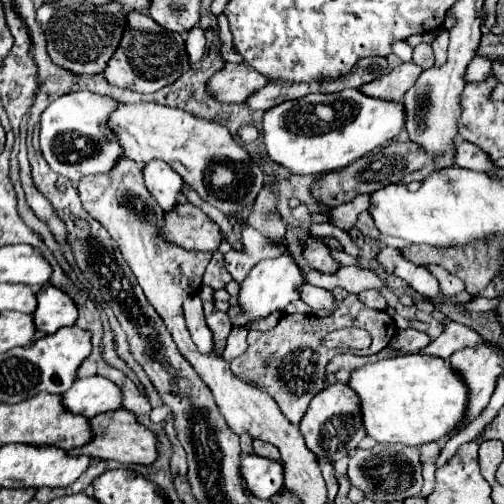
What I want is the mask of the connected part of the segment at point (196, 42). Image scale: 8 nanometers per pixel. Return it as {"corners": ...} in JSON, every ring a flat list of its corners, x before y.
{"corners":[[194,26,188,32,186,38,186,48,188,48,188,56,190,56,190,64,198,64,204,56,204,48,206,48,206,38,204,38,204,30,200,26]]}

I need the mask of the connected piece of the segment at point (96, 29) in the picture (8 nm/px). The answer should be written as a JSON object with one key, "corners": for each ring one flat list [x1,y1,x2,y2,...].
{"corners":[[112,2,102,6,66,6,54,12,54,16,48,22,46,28,46,40,48,40,48,54,52,56,52,62,82,76,96,76,104,72,108,66,108,60,116,54,122,34,126,30,126,10,124,6]]}

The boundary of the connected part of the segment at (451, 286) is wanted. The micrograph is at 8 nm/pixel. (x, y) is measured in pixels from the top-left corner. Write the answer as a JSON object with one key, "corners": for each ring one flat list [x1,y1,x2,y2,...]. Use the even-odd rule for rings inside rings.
{"corners":[[428,265,426,268,438,280,440,291,447,296,453,296,465,290,465,285,458,277,450,274,440,266]]}

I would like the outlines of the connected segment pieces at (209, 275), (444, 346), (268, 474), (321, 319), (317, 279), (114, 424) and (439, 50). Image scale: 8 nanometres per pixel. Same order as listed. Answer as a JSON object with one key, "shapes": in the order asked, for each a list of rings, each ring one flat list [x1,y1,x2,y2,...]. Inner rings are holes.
{"shapes":[[[216,250,212,254,212,260,210,260,206,272,204,272,204,284,208,284,214,290,218,290,218,288,224,288,230,280,232,280,232,276,224,266,224,256,222,256,222,252]],[[446,320,444,322,444,332,428,344,428,348,424,348,422,352,426,354,432,354,432,356,438,356,438,358,450,358,452,352,456,352,458,348,464,348,464,346,474,346,474,344,480,344,482,342,482,336,476,334,474,330,466,328,464,324,458,324,454,320]],[[248,454,240,462,240,476,246,484,246,490,258,498,272,498,284,486,282,462,258,454]],[[348,296,340,302,338,310,330,316,312,316,312,314,284,314,280,322,268,330,250,330,248,332,248,348,244,354,236,356,232,364,232,372,250,384,260,386,264,392,268,392,276,404,280,406,282,414,292,422,300,424,302,416,306,414,306,408,310,400,322,392,326,382,326,368,330,360,338,354,322,346,322,338,334,330,340,328,364,328,372,336,370,348,366,348,368,354,376,354,382,348,388,346,392,340,392,316,386,312,378,312,372,308,366,308,358,302,356,296]],[[358,266,340,268,336,274,322,274,322,272,312,270,312,272,304,272,304,278,308,284,312,282,314,286,328,288,328,290,342,286,350,294,358,294,362,290,382,286,382,280,378,278,378,274,374,274,372,270,366,270,366,268,358,268]],[[118,408,112,412,104,412,100,416,94,416,90,420,94,438,90,444,80,446,76,450,70,450,68,454,86,454,90,458,100,458,100,460,116,460,122,464,152,464,158,458,158,434,152,432,150,428,146,428,144,424,140,424,134,416,134,412]],[[440,32,437,39,432,43,432,49,434,52,434,66,441,66,446,62,447,50,449,45,449,33]]]}

